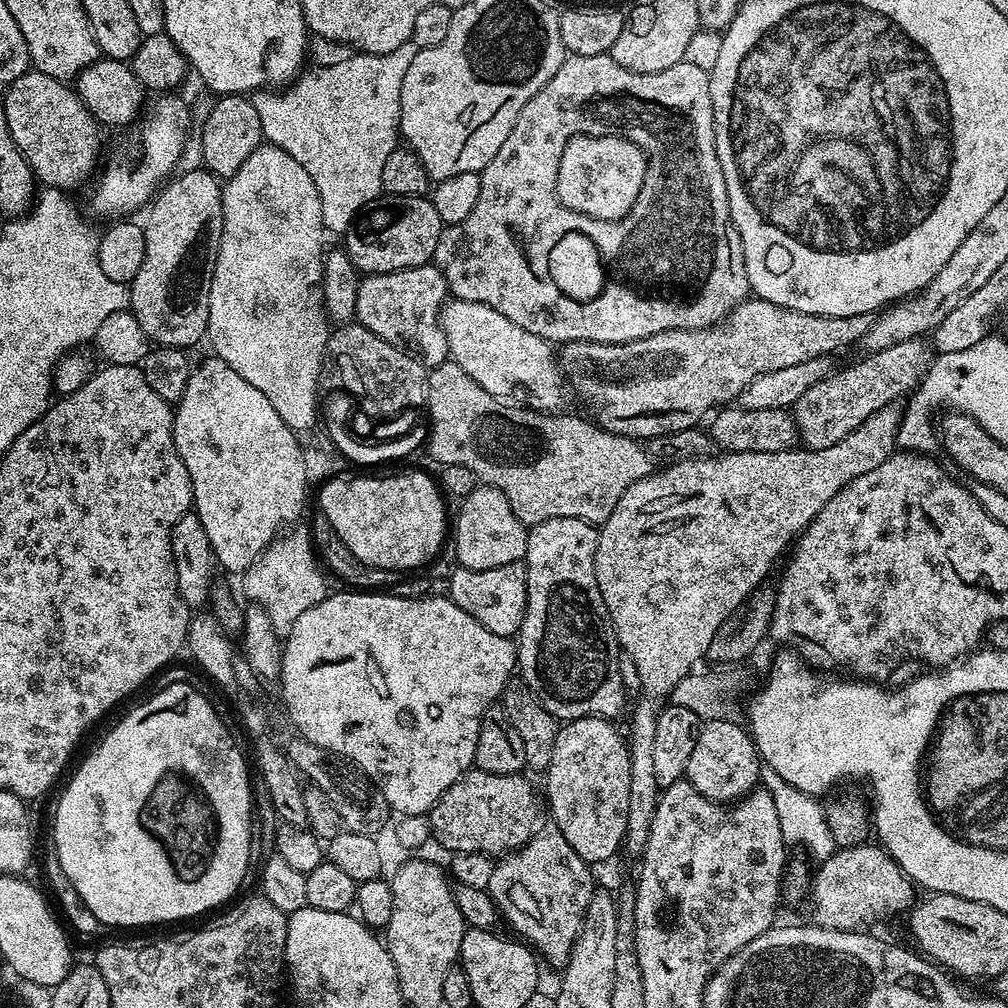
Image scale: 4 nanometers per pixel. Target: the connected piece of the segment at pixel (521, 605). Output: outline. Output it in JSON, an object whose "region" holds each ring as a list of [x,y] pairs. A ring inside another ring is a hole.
{"region":[[[523,563],[494,566],[494,570],[470,570],[459,566],[453,569],[446,589],[448,599],[482,622],[486,630],[509,638],[515,637],[524,621],[528,601],[528,570]]]}

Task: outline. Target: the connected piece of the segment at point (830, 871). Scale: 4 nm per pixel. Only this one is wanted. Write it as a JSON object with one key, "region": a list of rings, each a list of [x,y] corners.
{"region":[[[865,842],[837,847],[833,855],[818,868],[810,880],[810,920],[819,928],[843,932],[868,930],[871,924],[895,912],[907,913],[917,903],[917,885],[879,843]]]}

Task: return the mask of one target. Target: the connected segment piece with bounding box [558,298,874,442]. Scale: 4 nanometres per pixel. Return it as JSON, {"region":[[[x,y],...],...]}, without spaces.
{"region":[[[759,298],[743,300],[725,320],[708,328],[679,328],[634,342],[599,344],[570,342],[558,352],[558,363],[584,395],[591,419],[615,436],[631,436],[647,442],[652,437],[697,427],[704,412],[728,406],[759,375],[796,366],[807,359],[840,354],[851,344],[859,345],[873,324],[871,315],[819,316],[802,314]]]}

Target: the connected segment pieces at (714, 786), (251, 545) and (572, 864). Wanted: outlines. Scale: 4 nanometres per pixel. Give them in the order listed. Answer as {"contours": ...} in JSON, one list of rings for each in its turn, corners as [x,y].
{"contours":[[[[726,718],[707,721],[696,733],[696,745],[690,750],[684,776],[703,796],[717,802],[735,802],[747,796],[762,780],[760,753],[747,727]]],[[[209,358],[209,360],[202,361],[200,365],[197,363],[193,367],[190,378],[186,382],[186,390],[182,394],[179,404],[175,405],[172,417],[172,437],[174,438],[174,446],[186,466],[186,474],[190,474],[194,511],[197,518],[202,522],[202,530],[206,530],[206,538],[210,538],[215,563],[219,567],[221,564],[228,572],[243,574],[267,550],[269,544],[277,539],[278,531],[276,532],[276,527],[279,524],[289,523],[288,525],[291,525],[296,522],[291,522],[291,520],[298,519],[300,511],[304,508],[304,495],[310,491],[310,485],[306,478],[304,451],[300,448],[297,433],[288,428],[286,422],[282,422],[282,418],[278,418],[278,410],[274,410],[274,406],[270,406],[270,402],[266,402],[266,394],[262,394],[262,390],[254,390],[254,386],[250,386],[250,382],[246,382],[246,378],[234,374],[234,370],[230,370],[230,366],[226,366],[226,362]]],[[[544,826],[523,848],[495,861],[486,891],[492,895],[503,923],[508,923],[521,941],[531,945],[545,965],[548,963],[552,968],[563,970],[568,966],[572,947],[592,901],[592,872],[590,865],[566,838],[562,838],[556,827]]]]}

